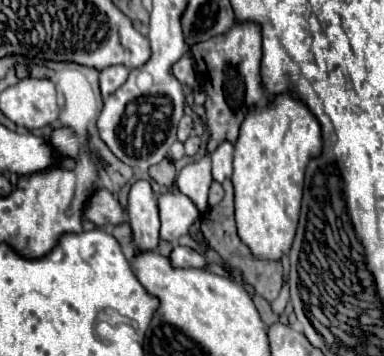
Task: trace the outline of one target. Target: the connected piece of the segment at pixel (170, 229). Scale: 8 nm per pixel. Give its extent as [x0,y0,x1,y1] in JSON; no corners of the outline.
[157,190,199,244]

